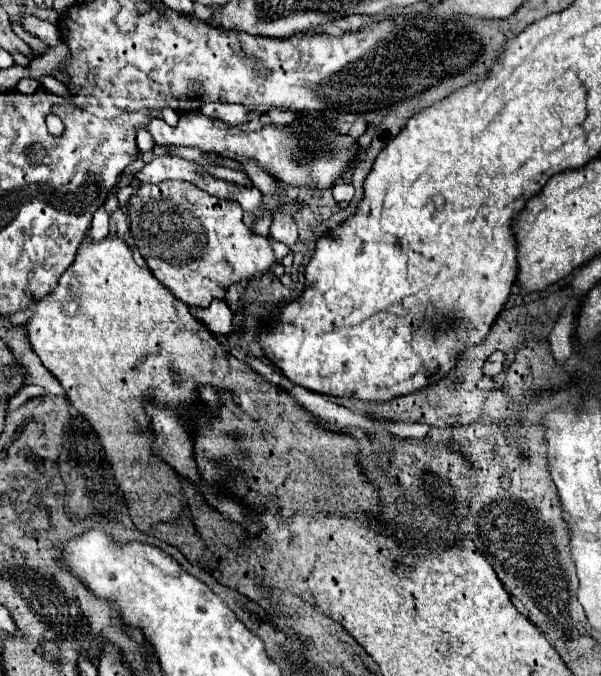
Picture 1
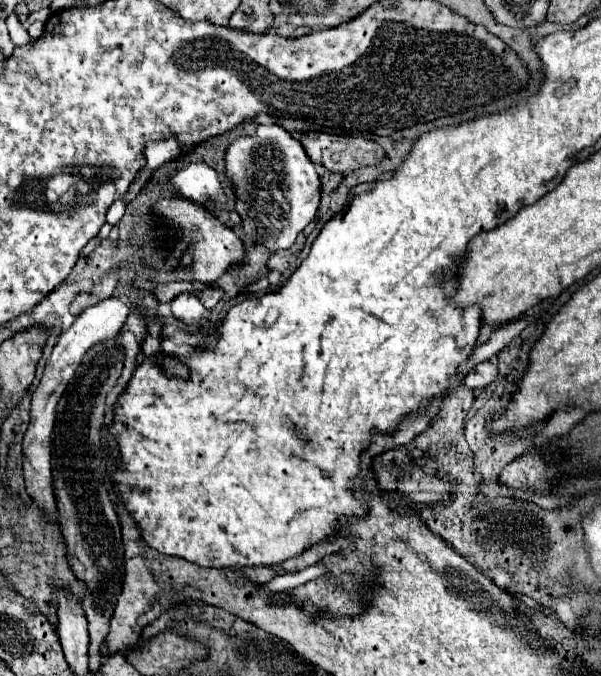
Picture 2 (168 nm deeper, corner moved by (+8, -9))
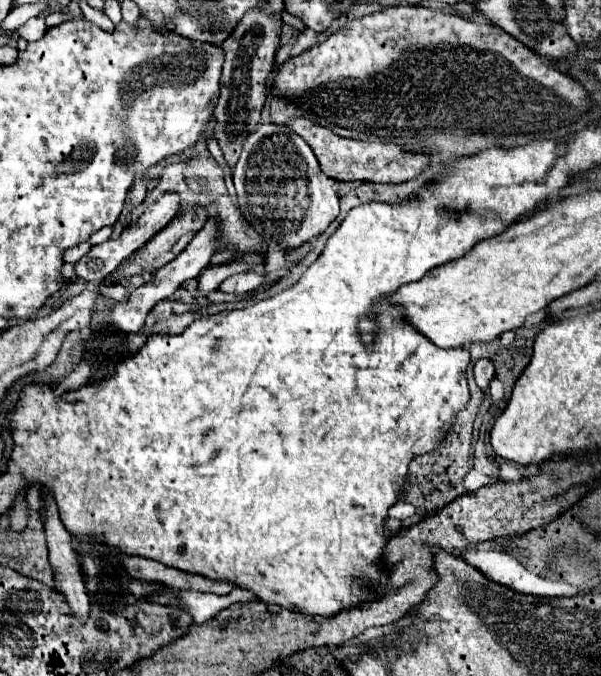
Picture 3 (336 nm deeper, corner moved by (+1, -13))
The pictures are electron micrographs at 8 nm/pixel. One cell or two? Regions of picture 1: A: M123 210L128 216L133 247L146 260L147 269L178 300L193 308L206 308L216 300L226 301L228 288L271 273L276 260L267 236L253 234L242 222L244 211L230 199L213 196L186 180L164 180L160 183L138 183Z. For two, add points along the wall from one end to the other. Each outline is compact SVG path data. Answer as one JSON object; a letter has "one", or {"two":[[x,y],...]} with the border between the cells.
{"A":"one"}

